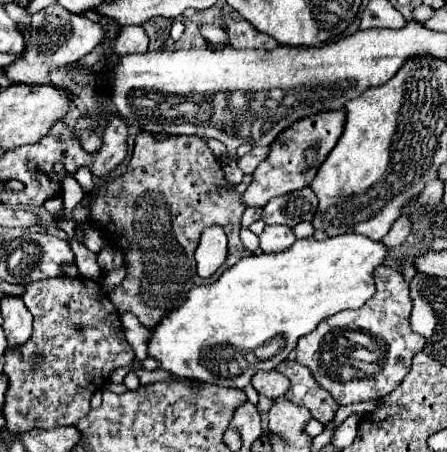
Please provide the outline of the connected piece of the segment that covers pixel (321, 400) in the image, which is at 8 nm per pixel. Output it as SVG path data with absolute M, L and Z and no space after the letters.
M282 361L276 369L290 379L290 389L288 389L286 397L292 403L302 403L304 407L308 407L312 417L324 425L328 425L334 419L334 415L338 411L338 403L332 399L332 395L328 391L324 391L316 383L316 379L310 375L308 367L300 365L298 361Z

